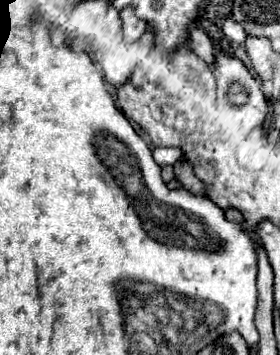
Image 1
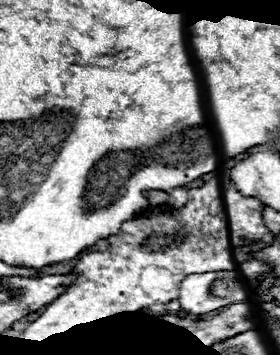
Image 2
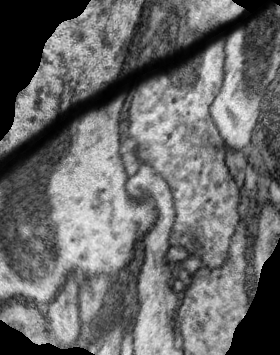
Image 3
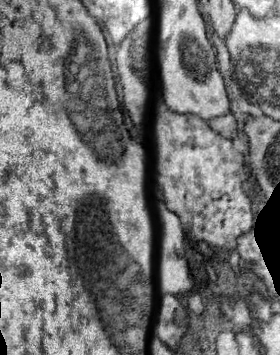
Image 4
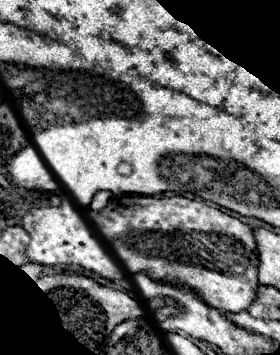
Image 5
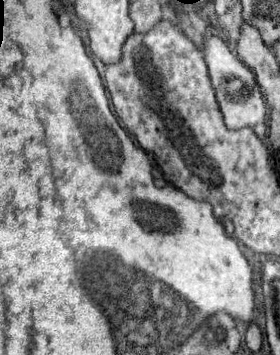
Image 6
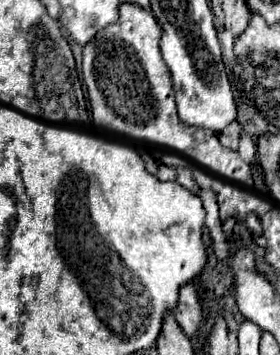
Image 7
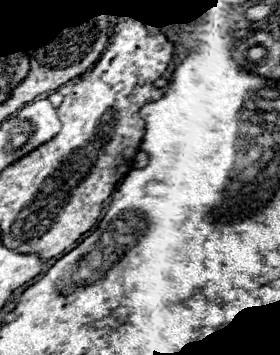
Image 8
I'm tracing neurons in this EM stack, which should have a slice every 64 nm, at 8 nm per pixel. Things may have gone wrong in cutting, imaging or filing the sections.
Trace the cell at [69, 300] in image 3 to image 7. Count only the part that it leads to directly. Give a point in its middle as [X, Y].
[176, 352]

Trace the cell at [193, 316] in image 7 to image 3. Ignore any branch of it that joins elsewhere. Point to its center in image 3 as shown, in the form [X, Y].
[93, 292]

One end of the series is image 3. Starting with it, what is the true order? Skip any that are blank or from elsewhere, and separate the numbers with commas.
3, 7, 4, 5, 8, 6, 2, 1

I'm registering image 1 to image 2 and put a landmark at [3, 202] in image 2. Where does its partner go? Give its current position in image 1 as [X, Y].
[198, 321]

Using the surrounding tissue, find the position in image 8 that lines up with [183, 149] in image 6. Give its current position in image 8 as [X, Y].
[92, 151]

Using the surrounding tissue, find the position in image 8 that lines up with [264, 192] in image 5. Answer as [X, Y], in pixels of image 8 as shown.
[61, 293]

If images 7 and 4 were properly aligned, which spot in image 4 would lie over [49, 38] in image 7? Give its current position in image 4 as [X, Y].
[81, 20]

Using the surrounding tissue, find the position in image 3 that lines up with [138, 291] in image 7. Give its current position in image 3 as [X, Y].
[55, 254]

